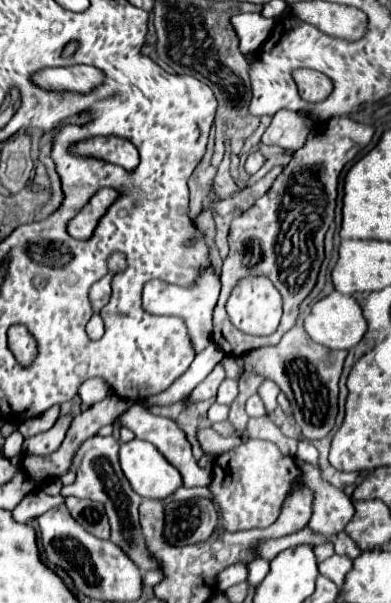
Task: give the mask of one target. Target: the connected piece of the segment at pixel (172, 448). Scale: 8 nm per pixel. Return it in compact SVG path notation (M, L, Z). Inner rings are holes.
M135 404L121 416L121 424L131 428L135 432L137 438L147 440L151 444L155 444L155 448L183 474L183 486L185 488L193 488L193 486L207 486L211 482L211 470L207 468L199 468L197 460L191 454L191 444L185 438L185 432L171 420L165 416L155 416L147 408L142 405Z

